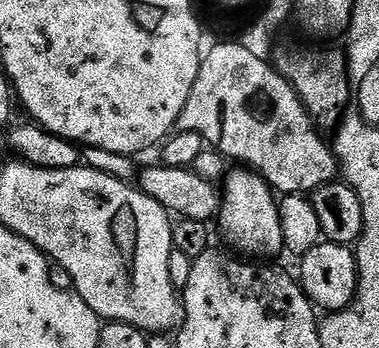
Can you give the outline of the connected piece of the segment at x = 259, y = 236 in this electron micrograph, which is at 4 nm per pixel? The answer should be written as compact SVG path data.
M248 167L236 168L222 181L222 200L218 214L220 233L233 245L231 248L245 258L276 259L272 257L285 252L277 194L257 172Z

